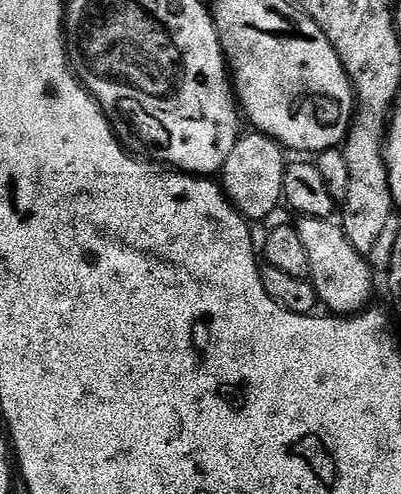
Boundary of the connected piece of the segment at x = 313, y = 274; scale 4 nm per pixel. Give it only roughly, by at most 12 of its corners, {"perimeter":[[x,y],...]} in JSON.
{"perimeter":[[329,219],[296,220],[307,276],[337,317],[370,306],[375,272]]}

